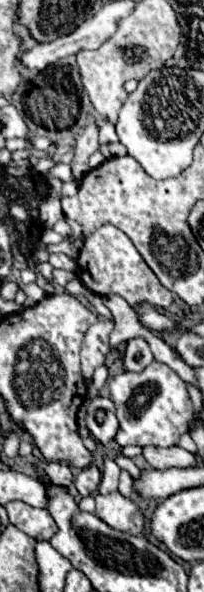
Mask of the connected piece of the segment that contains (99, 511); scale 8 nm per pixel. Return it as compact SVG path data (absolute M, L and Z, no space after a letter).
M113 491L109 495L97 495L95 501L97 501L95 515L103 519L107 525L131 535L143 533L145 515L137 503L123 497L119 491Z

